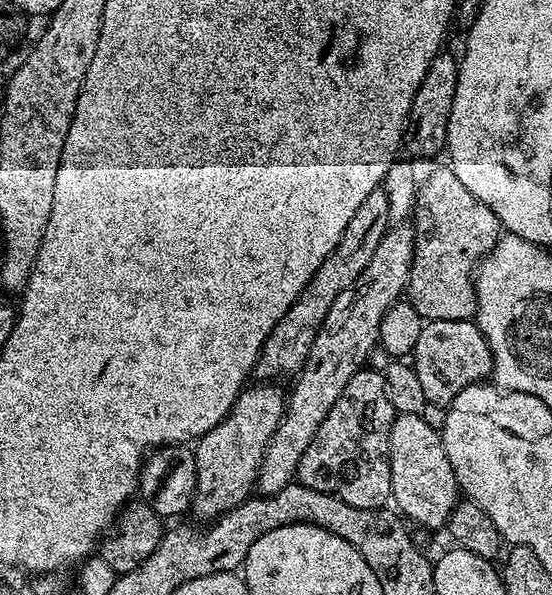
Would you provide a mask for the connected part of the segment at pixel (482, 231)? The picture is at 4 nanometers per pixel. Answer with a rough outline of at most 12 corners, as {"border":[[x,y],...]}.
{"border":[[453,170],[421,179],[405,293],[471,321],[503,228]]}

